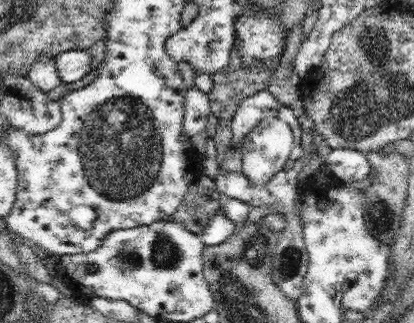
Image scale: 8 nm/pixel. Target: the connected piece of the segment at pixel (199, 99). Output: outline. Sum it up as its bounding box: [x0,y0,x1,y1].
[183,87,211,155]

